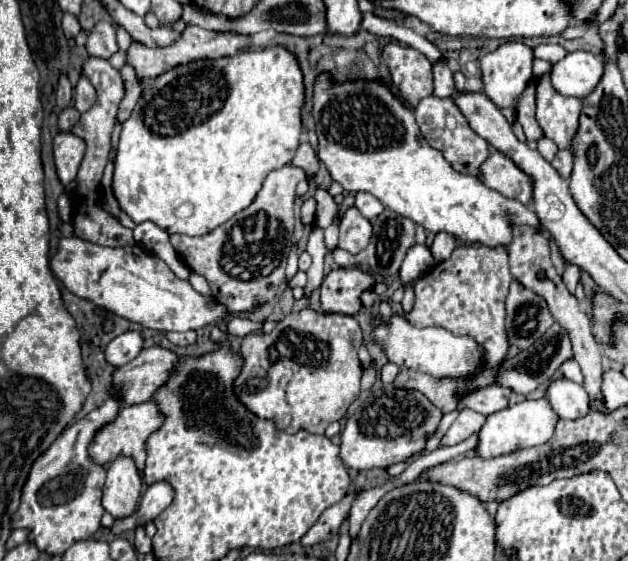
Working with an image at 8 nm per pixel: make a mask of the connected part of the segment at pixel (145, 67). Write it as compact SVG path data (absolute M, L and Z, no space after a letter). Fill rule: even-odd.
M188 26L182 32L182 38L176 40L172 46L166 48L148 48L140 42L132 42L128 48L128 62L134 66L138 78L156 78L166 70L172 70L174 66L194 62L194 60L204 60L204 58L222 58L222 56L234 56L242 48L246 48L250 42L248 36L244 34L230 34L230 32L216 32L216 30L206 30L200 26Z

